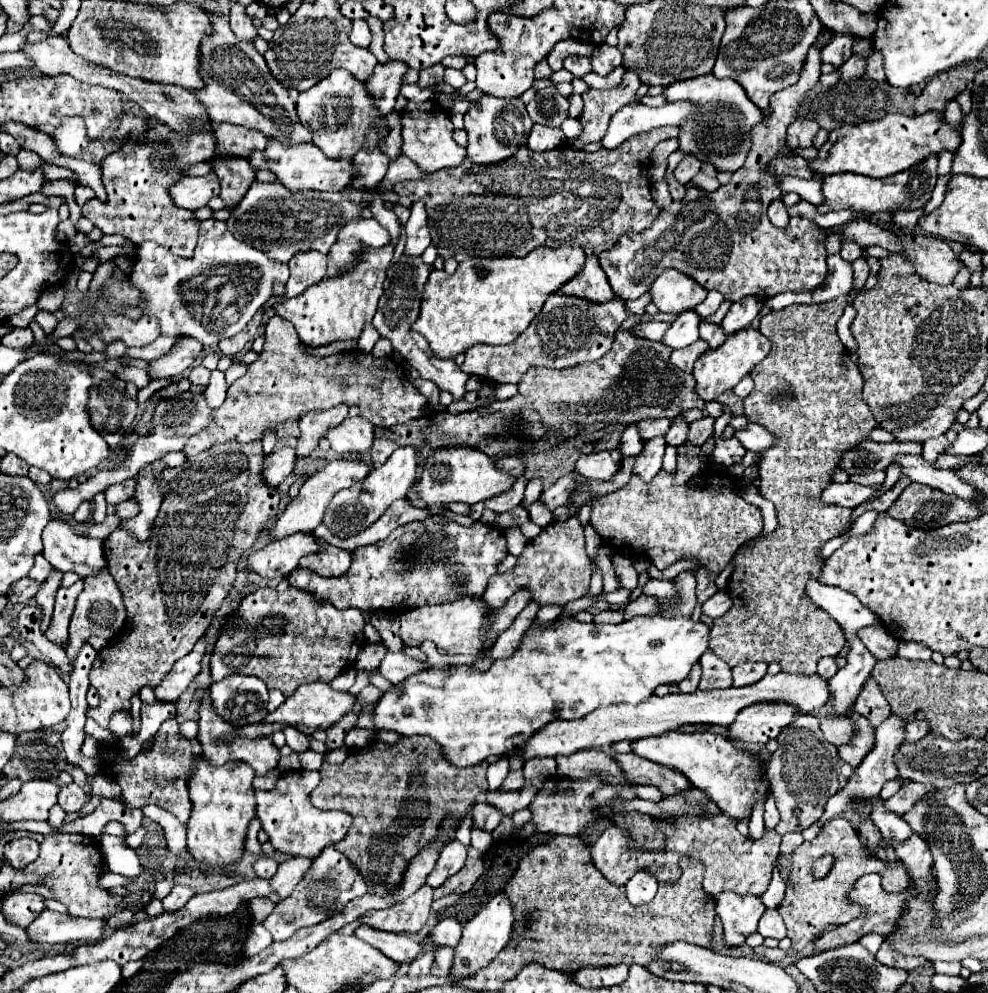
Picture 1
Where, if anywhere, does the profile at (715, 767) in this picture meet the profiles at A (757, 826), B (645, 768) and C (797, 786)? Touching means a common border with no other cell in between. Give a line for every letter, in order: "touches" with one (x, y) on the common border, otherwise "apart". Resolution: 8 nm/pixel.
A: touches (754, 805)
B: touches (663, 765)
C: touches (769, 785)

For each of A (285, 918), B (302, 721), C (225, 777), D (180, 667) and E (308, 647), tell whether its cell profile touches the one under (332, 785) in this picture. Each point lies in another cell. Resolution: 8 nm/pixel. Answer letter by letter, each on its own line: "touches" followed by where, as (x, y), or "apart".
A: touches (364, 878)
B: apart
C: apart
D: apart
E: apart

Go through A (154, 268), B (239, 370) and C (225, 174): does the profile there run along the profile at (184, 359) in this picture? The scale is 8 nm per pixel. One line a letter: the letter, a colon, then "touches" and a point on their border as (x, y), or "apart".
A: touches (193, 337)
B: apart
C: apart

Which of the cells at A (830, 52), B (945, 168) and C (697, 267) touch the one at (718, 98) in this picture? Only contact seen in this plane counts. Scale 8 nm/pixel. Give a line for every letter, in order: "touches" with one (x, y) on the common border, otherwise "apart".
A: apart
B: apart
C: touches (755, 124)

